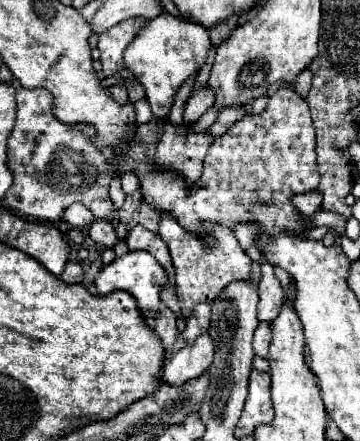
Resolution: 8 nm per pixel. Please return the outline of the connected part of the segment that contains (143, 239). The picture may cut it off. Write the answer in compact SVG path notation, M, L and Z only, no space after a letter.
M137 224L137 226L131 228L131 232L129 232L129 236L127 236L125 242L127 242L129 250L147 250L147 252L151 252L157 258L157 262L167 270L169 276L175 274L175 266L171 262L167 244L159 238L159 234L149 232L141 224Z

